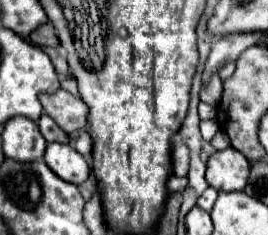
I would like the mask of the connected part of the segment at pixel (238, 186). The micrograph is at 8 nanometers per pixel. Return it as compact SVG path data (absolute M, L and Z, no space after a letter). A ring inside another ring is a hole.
M235 148L215 152L207 162L205 180L219 192L243 190L249 176L249 160Z

